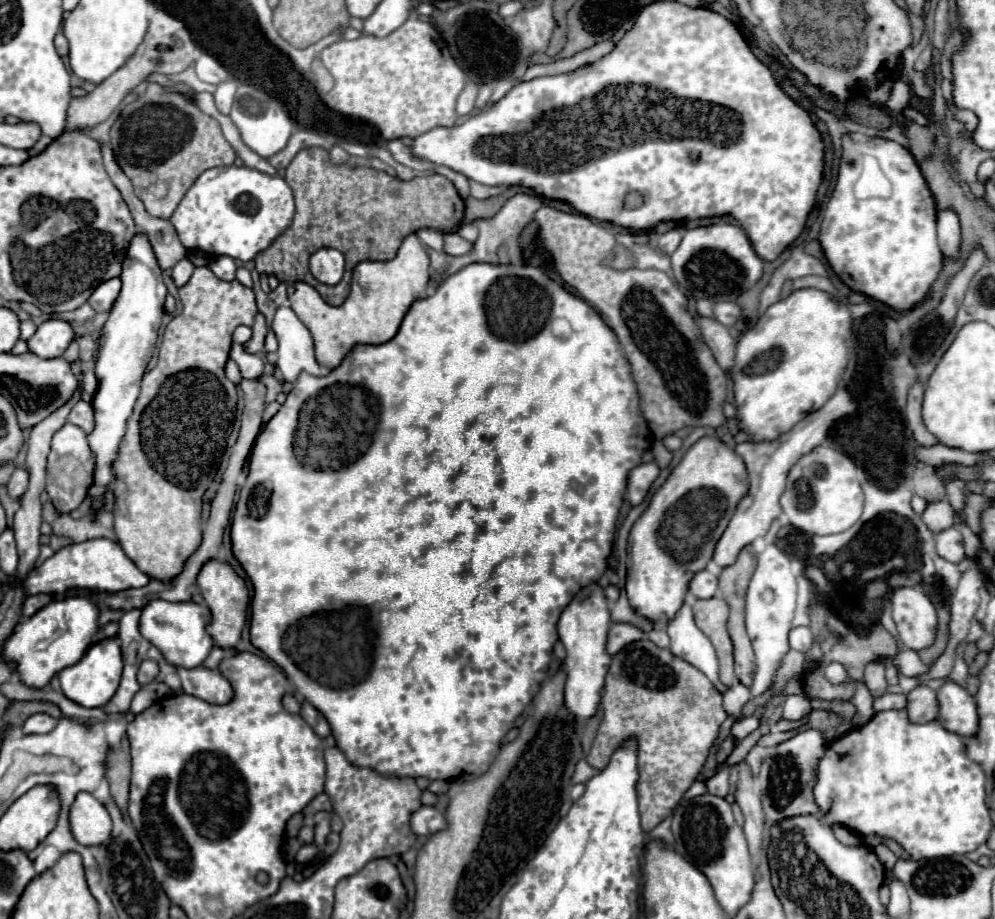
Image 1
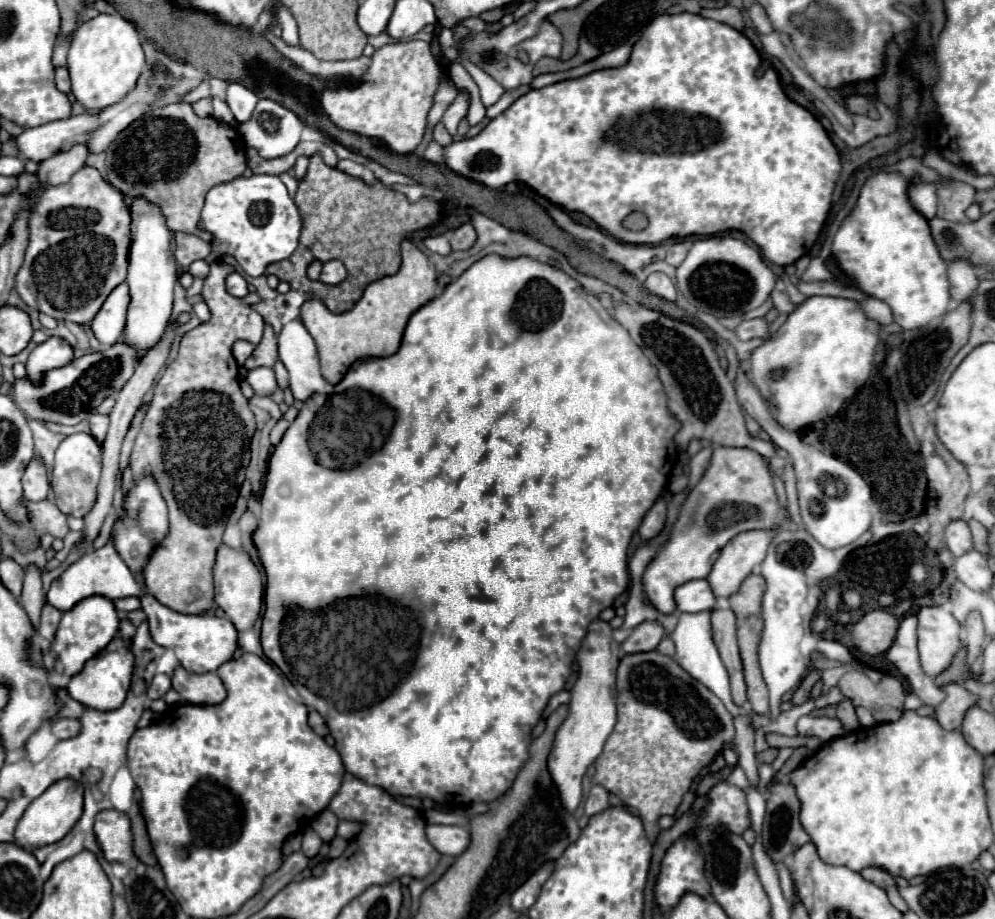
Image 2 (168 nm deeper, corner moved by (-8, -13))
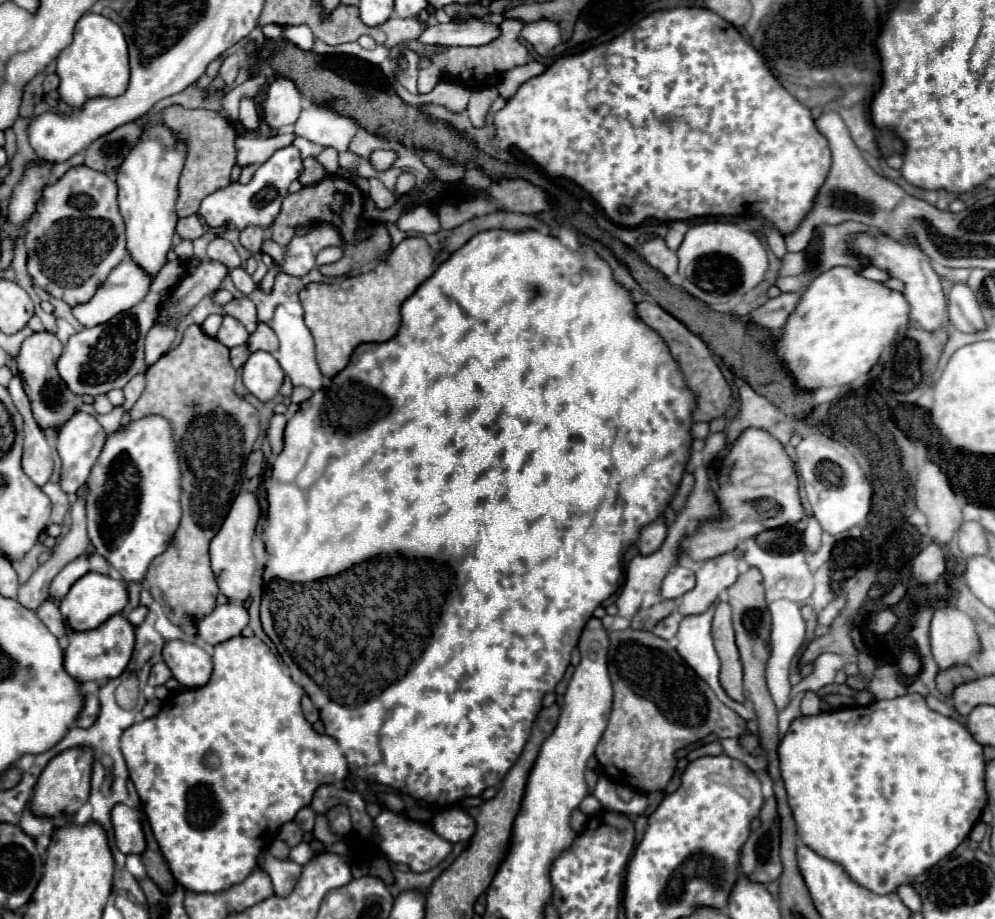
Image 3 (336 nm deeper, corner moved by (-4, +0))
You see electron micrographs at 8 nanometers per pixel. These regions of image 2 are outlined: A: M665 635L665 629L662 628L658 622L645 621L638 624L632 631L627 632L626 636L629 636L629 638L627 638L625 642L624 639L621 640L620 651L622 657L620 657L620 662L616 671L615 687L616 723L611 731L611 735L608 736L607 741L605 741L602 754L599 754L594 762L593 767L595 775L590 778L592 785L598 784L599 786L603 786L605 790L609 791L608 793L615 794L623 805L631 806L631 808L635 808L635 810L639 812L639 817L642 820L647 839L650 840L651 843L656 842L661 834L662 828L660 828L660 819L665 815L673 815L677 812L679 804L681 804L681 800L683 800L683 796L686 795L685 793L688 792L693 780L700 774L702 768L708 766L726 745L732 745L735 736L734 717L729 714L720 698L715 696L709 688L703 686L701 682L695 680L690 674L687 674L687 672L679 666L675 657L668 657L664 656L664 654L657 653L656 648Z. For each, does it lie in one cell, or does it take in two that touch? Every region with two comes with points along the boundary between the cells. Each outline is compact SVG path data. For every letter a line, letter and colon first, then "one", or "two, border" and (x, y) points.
A: two, border (655, 650), (650, 649), (648, 651), (622, 655)

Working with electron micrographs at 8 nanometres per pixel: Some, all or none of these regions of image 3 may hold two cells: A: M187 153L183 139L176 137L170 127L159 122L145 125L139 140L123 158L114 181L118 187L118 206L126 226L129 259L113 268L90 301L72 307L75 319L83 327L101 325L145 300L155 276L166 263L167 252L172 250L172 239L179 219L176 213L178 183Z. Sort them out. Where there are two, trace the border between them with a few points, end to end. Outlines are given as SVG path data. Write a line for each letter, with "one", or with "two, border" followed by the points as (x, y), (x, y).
A: two, border (129, 259), (134, 260), (154, 277)

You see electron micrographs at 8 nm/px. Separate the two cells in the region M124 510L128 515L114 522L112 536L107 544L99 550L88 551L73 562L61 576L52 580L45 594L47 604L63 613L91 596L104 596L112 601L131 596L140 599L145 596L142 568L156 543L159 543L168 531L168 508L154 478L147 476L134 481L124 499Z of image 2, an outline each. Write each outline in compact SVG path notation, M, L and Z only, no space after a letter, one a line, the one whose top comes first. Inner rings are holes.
M147 476L134 481L128 496L124 499L124 510L128 515L114 522L111 537L119 556L131 568L137 581L142 583L142 568L156 543L159 543L168 531L168 508L154 478Z
M110 537L109 542L102 548L88 551L79 560L73 562L61 576L52 580L45 595L46 603L63 613L68 612L77 603L82 602L85 598L91 598L91 596L104 596L108 600L114 601L118 598L123 599L131 596L140 599L145 594L144 583L137 581L131 568L117 553L114 540Z

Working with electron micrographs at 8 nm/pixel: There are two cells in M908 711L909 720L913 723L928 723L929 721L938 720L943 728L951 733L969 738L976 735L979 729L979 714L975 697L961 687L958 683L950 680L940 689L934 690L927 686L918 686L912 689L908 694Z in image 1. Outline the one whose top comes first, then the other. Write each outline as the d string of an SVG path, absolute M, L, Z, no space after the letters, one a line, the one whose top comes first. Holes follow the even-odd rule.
M950 680L937 690L938 721L951 733L969 738L979 729L979 714L975 697Z
M918 686L906 694L906 697L908 697L906 709L911 722L922 724L938 720L937 690L927 686Z

